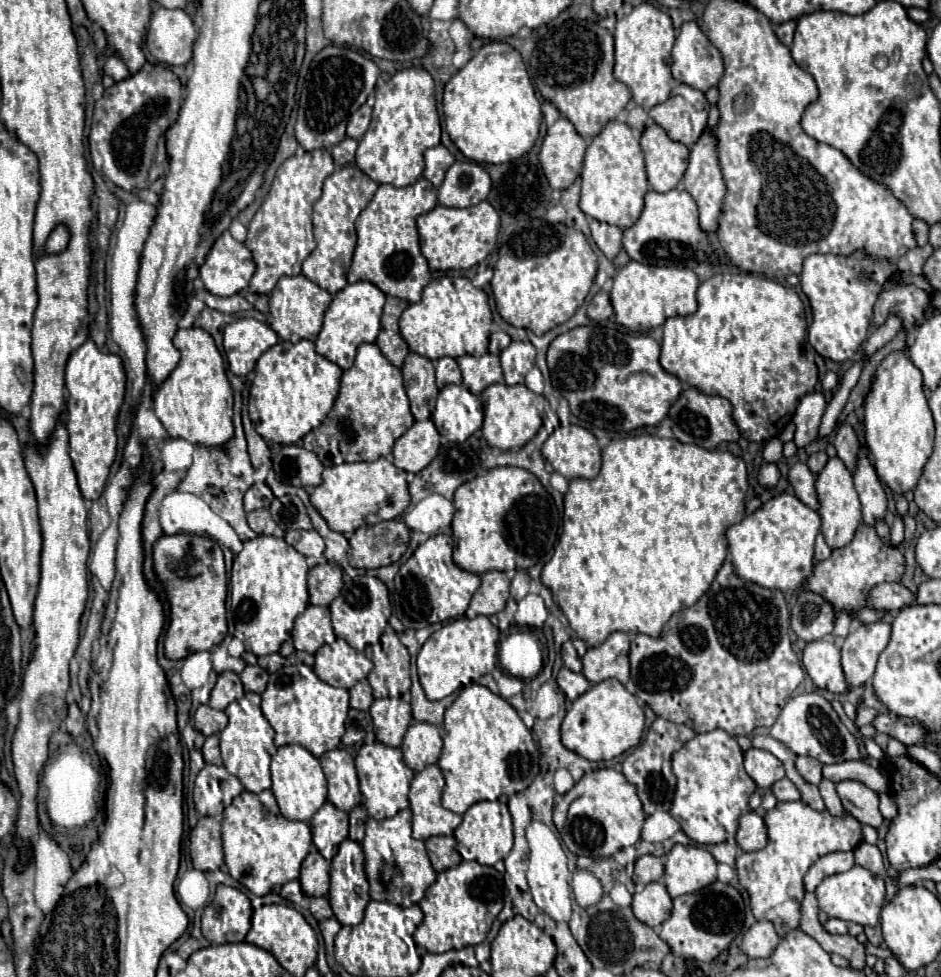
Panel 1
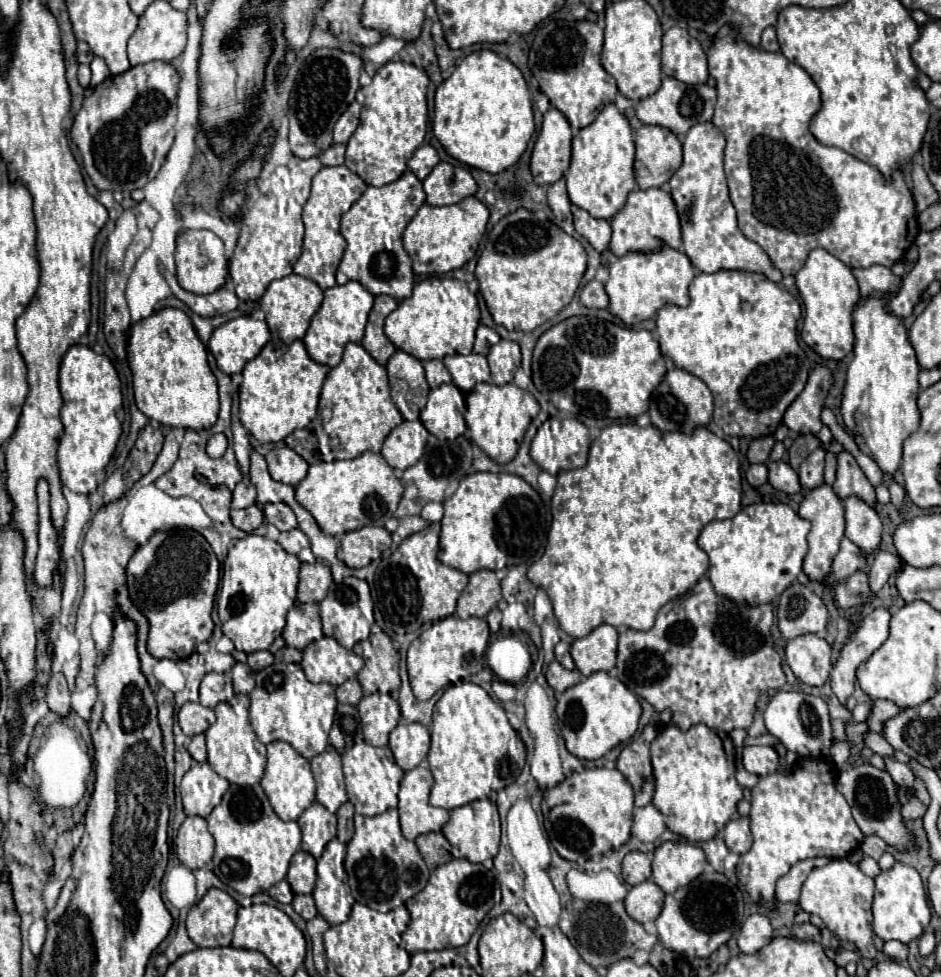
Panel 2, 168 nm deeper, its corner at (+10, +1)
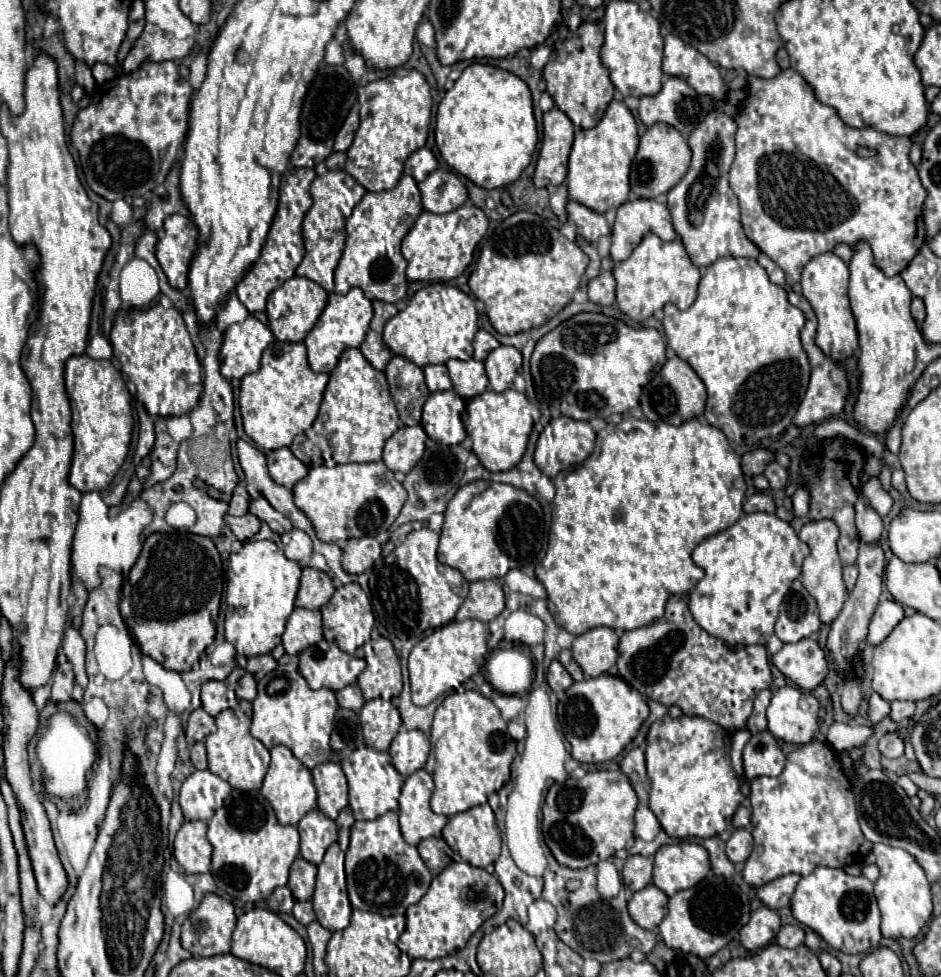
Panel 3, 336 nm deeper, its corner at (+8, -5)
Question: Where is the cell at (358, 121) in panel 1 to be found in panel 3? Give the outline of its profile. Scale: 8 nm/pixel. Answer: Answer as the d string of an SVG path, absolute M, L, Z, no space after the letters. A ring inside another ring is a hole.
M351 108L349 116L345 118L341 130L335 135L333 151L334 152L346 152L347 148L351 146L353 142L353 136L355 136L355 130L359 126L359 108Z

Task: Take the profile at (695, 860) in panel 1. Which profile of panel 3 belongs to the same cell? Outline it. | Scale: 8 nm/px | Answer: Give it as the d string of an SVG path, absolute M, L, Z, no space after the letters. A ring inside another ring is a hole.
M679 842L661 846L655 856L653 884L657 884L667 896L699 884L711 870L709 854L701 844Z

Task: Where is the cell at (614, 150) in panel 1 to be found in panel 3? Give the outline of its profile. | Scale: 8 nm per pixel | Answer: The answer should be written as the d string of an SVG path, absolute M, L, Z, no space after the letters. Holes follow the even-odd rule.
M613 100L595 128L575 132L567 174L571 200L577 200L601 214L613 206L621 206L629 198L629 168L637 152L637 144L637 124L631 110L625 102Z

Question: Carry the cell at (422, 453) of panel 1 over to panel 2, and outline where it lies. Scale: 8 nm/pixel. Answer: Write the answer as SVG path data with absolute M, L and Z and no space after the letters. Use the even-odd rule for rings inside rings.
M403 420L385 438L381 456L387 460L387 464L391 468L405 470L405 468L413 466L423 456L427 436L429 436L429 432L425 430L425 426L419 420L415 420L415 422Z

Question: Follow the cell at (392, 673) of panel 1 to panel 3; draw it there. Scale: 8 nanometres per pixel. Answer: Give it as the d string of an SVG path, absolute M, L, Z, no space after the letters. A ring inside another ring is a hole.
M379 638L379 640L371 640L362 646L363 658L367 662L365 670L359 674L359 688L363 690L365 701L373 700L373 698L383 698L383 700L391 700L395 696L399 696L402 691L402 673L401 664L399 664L399 656L393 650L393 644L387 638Z

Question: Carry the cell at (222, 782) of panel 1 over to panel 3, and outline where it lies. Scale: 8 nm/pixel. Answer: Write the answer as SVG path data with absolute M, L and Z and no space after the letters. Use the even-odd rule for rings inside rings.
M195 770L191 776L187 776L179 794L179 804L185 820L209 822L229 792L231 786L223 778L209 770Z

